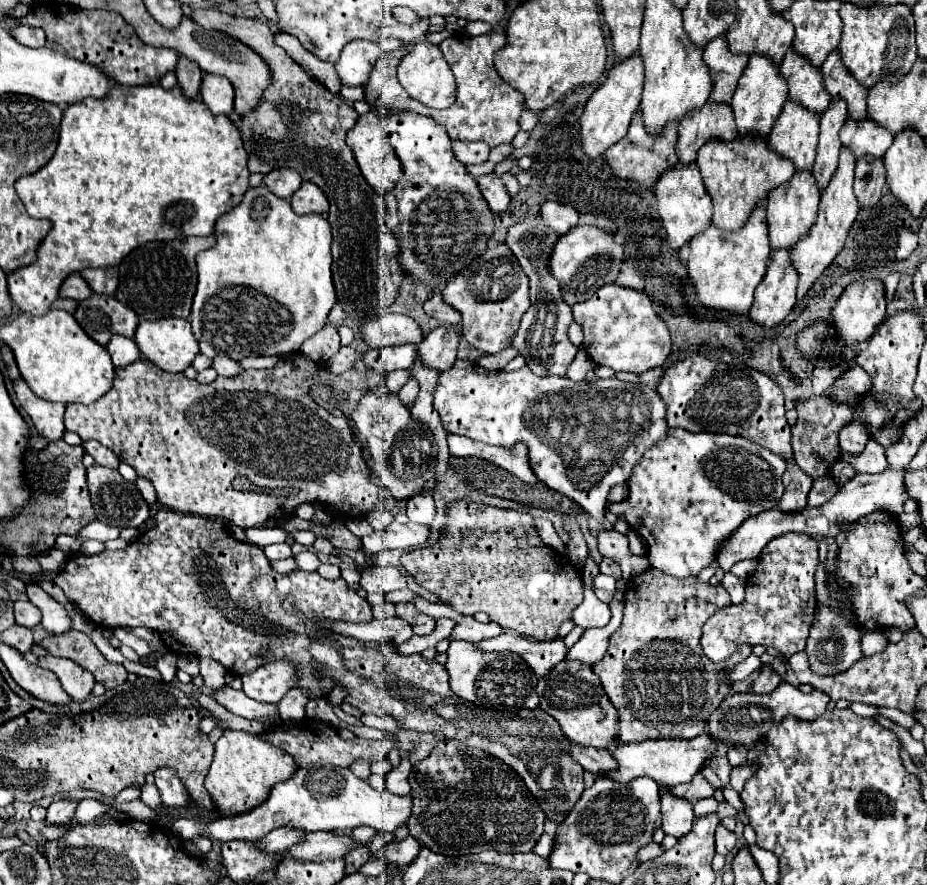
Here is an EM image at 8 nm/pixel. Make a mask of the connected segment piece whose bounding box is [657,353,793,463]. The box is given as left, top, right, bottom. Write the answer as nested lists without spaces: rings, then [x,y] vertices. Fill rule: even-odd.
[[[695,353],[683,361],[677,361],[673,367],[665,371],[661,383],[657,385],[657,393],[661,395],[667,407],[669,427],[681,427],[693,433],[711,431],[711,433],[741,435],[773,451],[787,463],[793,463],[791,427],[785,419],[783,391],[765,373],[759,373],[743,365],[735,367],[735,365],[725,365],[723,361],[711,361]],[[741,385],[747,387],[743,389],[743,401],[741,401]]]

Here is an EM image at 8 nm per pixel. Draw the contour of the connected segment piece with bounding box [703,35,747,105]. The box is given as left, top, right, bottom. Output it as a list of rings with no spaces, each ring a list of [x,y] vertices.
[[[721,35],[705,47],[703,61],[707,63],[707,69],[711,71],[711,81],[713,81],[709,101],[729,105],[731,97],[735,93],[737,81],[739,81],[743,69],[747,67],[747,57],[731,53],[727,49],[725,35]]]

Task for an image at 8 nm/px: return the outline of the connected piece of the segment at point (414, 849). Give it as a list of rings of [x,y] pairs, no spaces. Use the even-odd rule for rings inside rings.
[[[407,837],[403,841],[391,841],[389,845],[385,845],[383,849],[383,855],[387,859],[387,863],[395,863],[395,865],[401,865],[401,867],[407,867],[411,865],[411,861],[417,857],[421,845],[413,839],[413,837]]]

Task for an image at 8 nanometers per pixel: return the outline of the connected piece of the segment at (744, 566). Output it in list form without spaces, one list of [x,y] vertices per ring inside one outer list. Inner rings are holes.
[[[743,560],[736,563],[730,570],[735,576],[747,579],[749,578],[756,570],[758,560]]]

